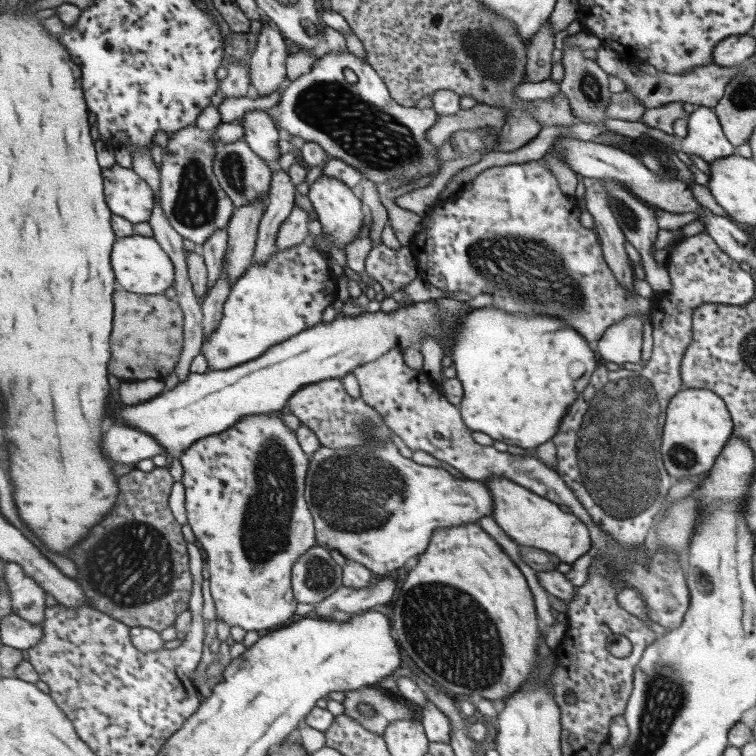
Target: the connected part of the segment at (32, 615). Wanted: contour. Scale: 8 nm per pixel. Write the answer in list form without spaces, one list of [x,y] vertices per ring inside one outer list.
[[[7,563],[4,571],[11,602],[13,602],[13,613],[21,615],[31,624],[44,622],[48,608],[45,606],[47,600],[45,588],[39,586],[37,580],[27,576],[19,564]]]

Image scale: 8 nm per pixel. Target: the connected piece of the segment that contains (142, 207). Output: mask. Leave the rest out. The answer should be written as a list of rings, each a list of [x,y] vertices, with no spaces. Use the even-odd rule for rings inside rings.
[[[114,163],[104,170],[104,193],[114,215],[137,224],[149,222],[155,209],[156,196],[144,177],[132,168]]]

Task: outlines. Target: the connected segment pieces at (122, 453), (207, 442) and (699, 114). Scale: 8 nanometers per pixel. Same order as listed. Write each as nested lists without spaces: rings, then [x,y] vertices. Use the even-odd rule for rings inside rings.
[[[115,424],[109,430],[109,440],[105,440],[105,450],[109,452],[109,459],[113,462],[120,462],[134,466],[145,458],[155,458],[159,454],[167,456],[167,447],[163,447],[155,437],[145,431]],[[113,456],[113,458],[111,458]]]
[[[257,414],[255,416],[245,416],[243,420],[240,422],[237,422],[232,428],[229,428],[228,431],[223,431],[221,433],[213,434],[211,436],[207,436],[204,439],[199,439],[193,446],[189,447],[183,453],[183,455],[180,456],[180,461],[182,462],[185,470],[185,476],[183,477],[182,483],[185,485],[186,488],[186,508],[188,512],[188,524],[191,526],[195,538],[197,538],[202,546],[204,547],[204,550],[207,554],[207,563],[208,568],[210,572],[210,590],[211,590],[211,596],[213,597],[214,604],[215,604],[215,611],[216,611],[216,619],[221,620],[222,622],[225,622],[229,628],[233,628],[235,626],[241,626],[245,628],[245,630],[266,630],[268,628],[273,628],[273,626],[280,626],[283,625],[284,622],[287,622],[289,618],[293,618],[295,616],[295,612],[297,612],[297,604],[299,604],[299,601],[295,598],[293,587],[292,587],[292,572],[293,572],[293,566],[295,565],[295,562],[303,556],[303,554],[307,553],[309,549],[313,548],[315,545],[317,545],[317,538],[316,538],[316,526],[315,526],[315,518],[313,518],[312,509],[311,506],[309,506],[308,501],[306,500],[306,482],[307,482],[307,476],[309,472],[309,466],[311,464],[310,457],[307,454],[306,450],[303,450],[303,447],[301,447],[301,443],[299,443],[299,438],[297,438],[297,431],[291,430],[287,424],[285,424],[285,420],[283,420],[283,414]]]
[[[697,107],[695,111],[686,113],[685,120],[687,121],[687,135],[680,140],[681,152],[685,152],[687,155],[695,154],[706,163],[735,153],[735,147],[725,138],[717,116],[709,110],[709,107]]]

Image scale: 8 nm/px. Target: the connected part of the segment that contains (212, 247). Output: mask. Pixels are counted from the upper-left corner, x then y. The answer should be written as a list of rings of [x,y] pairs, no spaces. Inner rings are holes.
[[[228,229],[219,230],[211,235],[211,238],[203,245],[202,255],[205,257],[208,266],[208,290],[211,291],[221,279],[223,262],[229,242]]]

